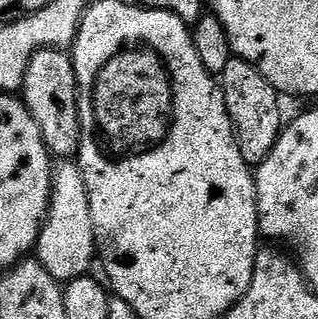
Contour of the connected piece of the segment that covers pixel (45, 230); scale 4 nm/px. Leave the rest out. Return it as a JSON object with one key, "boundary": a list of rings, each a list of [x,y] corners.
{"boundary":[[[61,161],[53,168],[53,196],[49,202],[49,216],[45,218],[37,238],[35,258],[62,285],[94,270],[97,242],[91,221],[91,201],[83,173],[76,162]]]}

